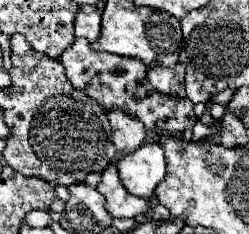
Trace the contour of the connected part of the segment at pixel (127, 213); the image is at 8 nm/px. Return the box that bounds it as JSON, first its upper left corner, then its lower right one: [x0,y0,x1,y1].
[96,165,154,217]

